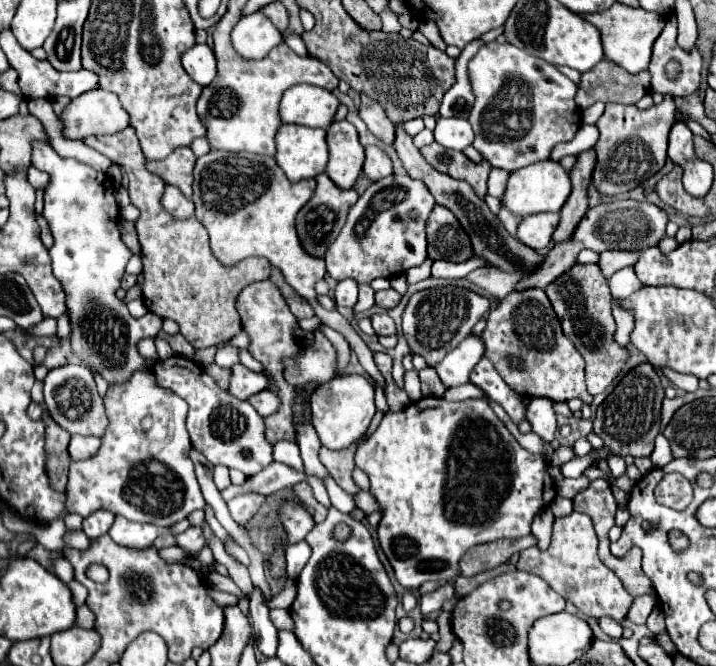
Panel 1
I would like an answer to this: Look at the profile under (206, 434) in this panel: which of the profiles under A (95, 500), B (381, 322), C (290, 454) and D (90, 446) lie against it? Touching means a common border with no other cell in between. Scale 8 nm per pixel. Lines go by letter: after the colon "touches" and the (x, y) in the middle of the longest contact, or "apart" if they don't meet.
A: touches (178, 396)
B: apart
C: touches (272, 452)
D: apart

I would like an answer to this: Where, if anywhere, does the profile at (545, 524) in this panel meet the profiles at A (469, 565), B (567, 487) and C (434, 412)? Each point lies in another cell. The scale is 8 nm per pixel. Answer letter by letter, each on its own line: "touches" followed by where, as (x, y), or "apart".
A: touches (536, 538)
B: apart
C: touches (535, 516)

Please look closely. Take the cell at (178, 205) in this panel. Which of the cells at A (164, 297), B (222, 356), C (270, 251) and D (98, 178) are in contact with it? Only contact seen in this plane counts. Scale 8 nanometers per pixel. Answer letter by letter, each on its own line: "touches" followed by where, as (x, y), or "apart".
A: touches (166, 209)
B: apart
C: touches (193, 207)
D: apart

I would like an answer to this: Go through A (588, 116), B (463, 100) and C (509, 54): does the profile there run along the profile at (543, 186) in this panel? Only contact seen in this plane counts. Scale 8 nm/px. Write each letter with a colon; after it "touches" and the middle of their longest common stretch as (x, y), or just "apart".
A: apart
B: apart
C: touches (529, 164)

